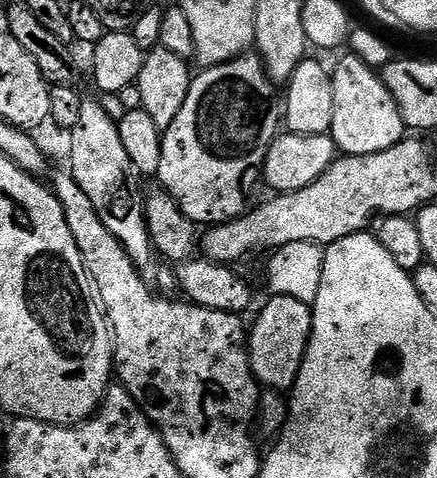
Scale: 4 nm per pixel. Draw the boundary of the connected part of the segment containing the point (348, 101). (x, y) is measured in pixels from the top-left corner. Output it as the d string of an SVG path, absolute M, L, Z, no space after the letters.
M346 55L337 66L332 66L335 115L331 119L331 136L342 154L358 157L387 151L406 136L405 120L378 70L363 59Z

